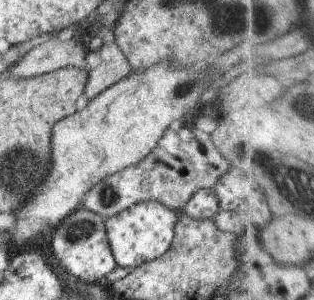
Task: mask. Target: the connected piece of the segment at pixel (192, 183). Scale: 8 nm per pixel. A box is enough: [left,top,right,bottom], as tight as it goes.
[81,123,230,222]

